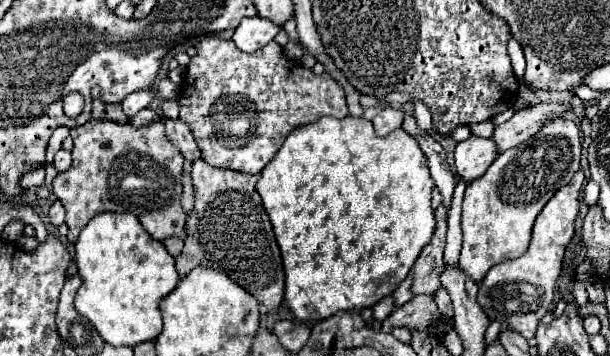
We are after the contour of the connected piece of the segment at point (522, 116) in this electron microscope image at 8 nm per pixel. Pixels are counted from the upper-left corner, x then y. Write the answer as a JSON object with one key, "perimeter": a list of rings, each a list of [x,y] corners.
{"perimeter":[[[537,104],[533,108],[515,112],[511,120],[495,126],[495,130],[493,130],[491,140],[499,148],[497,154],[523,144],[527,138],[531,138],[541,128],[541,124],[549,116],[553,116],[553,114],[555,116],[561,116],[569,108],[571,108],[569,104]]]}

